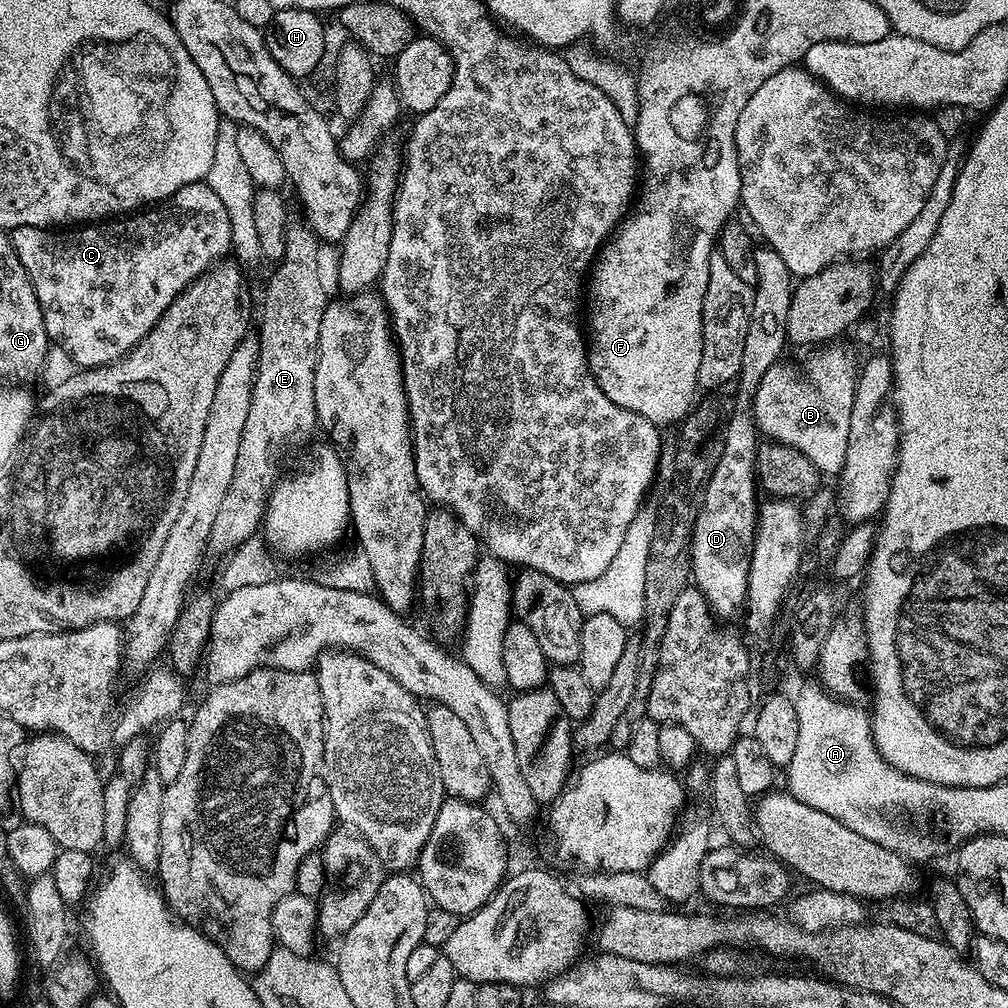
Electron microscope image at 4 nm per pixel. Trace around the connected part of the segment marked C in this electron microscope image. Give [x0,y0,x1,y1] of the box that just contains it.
[10,182,232,369]

